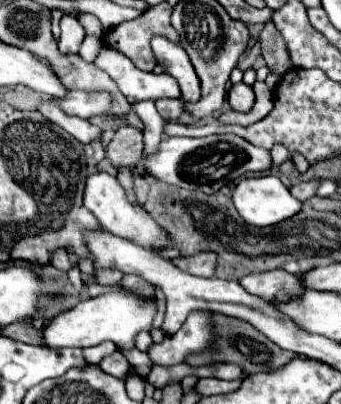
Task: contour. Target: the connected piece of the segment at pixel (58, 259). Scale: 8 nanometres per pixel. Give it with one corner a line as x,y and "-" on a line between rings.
65,250
53,252
53,262
51,262
51,264
53,264
55,268
59,268
59,270
65,270
65,272
69,272
73,266
77,266
77,262
69,260
69,256
67,256

